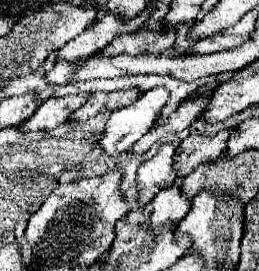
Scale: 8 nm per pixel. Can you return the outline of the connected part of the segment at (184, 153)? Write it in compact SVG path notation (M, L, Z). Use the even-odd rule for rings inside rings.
M221 130L215 138L205 138L205 136L185 138L179 144L177 154L175 154L177 176L183 178L183 176L191 174L191 170L195 170L199 164L221 158L229 134L231 134L231 130Z

